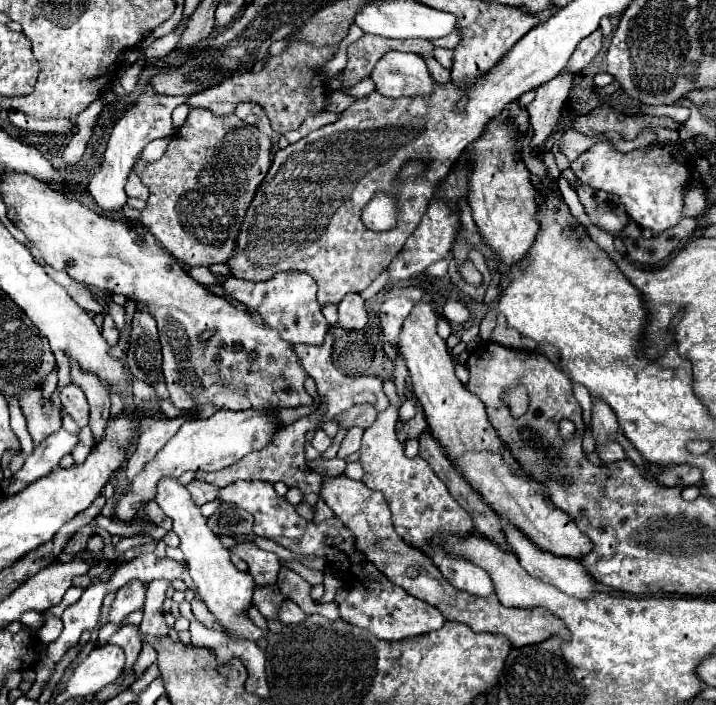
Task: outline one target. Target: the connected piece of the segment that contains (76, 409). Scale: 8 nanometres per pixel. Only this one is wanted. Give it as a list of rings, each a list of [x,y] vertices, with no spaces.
[[[70,383],[66,385],[62,391],[60,391],[60,401],[62,401],[62,407],[68,415],[72,415],[72,419],[76,421],[78,427],[84,427],[88,423],[88,403],[86,403],[86,397],[84,397],[84,391]]]

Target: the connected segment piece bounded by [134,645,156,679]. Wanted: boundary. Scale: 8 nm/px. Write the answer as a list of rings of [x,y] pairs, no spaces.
[[[144,645],[142,647],[142,653],[138,655],[138,661],[136,661],[136,665],[134,665],[134,679],[148,667],[148,665],[152,665],[156,661],[156,651],[150,647],[150,645]]]

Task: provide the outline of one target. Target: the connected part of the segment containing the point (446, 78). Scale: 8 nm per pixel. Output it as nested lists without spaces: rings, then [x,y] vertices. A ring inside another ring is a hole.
[[[424,57],[426,59],[426,63],[428,63],[428,69],[432,71],[432,75],[434,75],[434,79],[436,79],[436,83],[438,85],[446,85],[446,83],[450,83],[450,71],[448,69],[444,69],[434,57]]]

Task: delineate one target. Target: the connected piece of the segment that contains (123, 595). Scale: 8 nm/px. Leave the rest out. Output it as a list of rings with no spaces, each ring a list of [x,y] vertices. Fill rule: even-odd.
[[[130,581],[116,591],[116,599],[110,609],[110,623],[122,623],[132,611],[142,609],[146,597],[146,585],[142,581]]]

